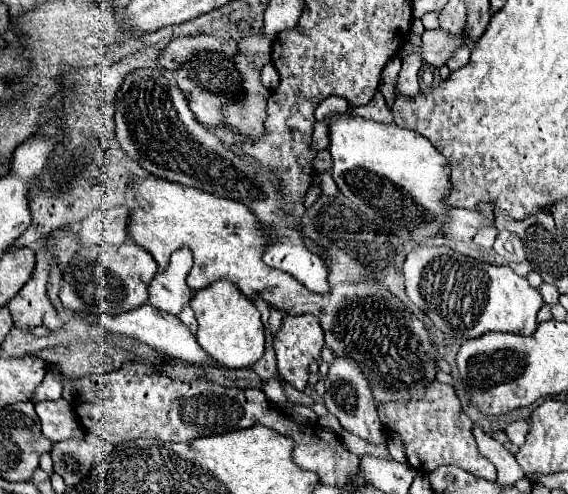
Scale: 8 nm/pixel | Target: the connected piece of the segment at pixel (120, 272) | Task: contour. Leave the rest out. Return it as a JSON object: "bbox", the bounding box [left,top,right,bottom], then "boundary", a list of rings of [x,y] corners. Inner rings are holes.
{"bbox":[60,241,158,315],"boundary":[[[126,241],[118,247],[106,243],[82,247],[62,271],[60,299],[70,311],[80,311],[84,315],[116,315],[148,301],[148,281],[152,281],[156,273],[158,263],[154,257],[134,241]]]}

